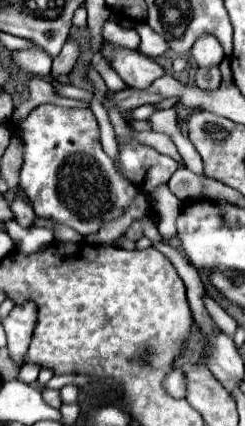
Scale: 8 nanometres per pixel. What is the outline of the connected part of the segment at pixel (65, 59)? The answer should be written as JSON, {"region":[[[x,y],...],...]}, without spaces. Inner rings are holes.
{"region":[[[67,40],[65,48],[61,50],[61,54],[57,58],[53,58],[52,73],[55,76],[69,74],[71,68],[73,68],[73,64],[75,64],[75,60],[77,60],[77,56],[79,56],[79,52],[81,52],[79,44],[73,42],[73,40]],[[67,46],[71,46],[71,48],[67,48]]]}

